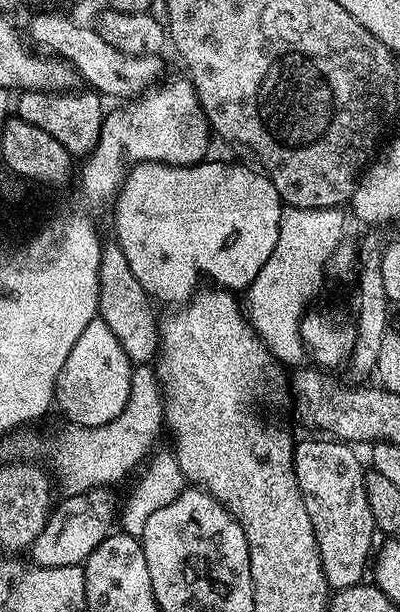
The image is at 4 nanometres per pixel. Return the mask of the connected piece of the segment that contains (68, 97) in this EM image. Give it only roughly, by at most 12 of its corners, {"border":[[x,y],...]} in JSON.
{"border":[[27,90],[17,117],[71,156],[89,155],[104,121],[97,93]]}

